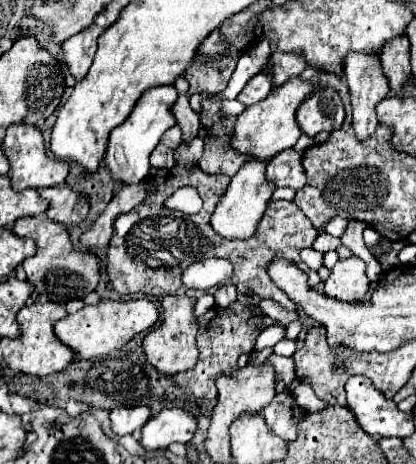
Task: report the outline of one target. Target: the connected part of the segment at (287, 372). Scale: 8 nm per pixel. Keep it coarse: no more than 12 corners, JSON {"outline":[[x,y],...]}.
{"outline":[[270,354],[266,364],[284,382],[286,390],[294,392],[300,380],[294,372],[294,360]]}

